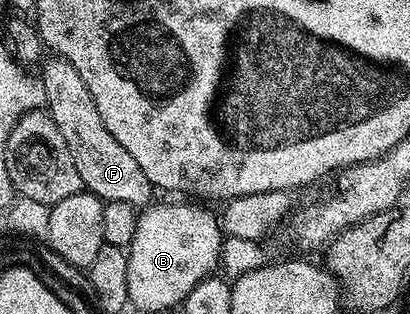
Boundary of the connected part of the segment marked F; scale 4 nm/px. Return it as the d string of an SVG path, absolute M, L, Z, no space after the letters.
M60 56L42 61L41 74L39 81L43 87L44 103L47 111L53 120L57 123L57 128L61 131L62 138L69 148L69 154L72 155L73 163L76 164L77 174L81 175L81 180L86 191L91 191L95 196L104 202L121 201L133 205L136 208L146 207L152 201L152 194L155 194L154 187L142 173L141 166L138 165L132 157L129 150L126 150L113 134L105 127L105 122L98 113L97 104L93 102L93 96L89 94L88 87L81 79L81 74L75 66Z

